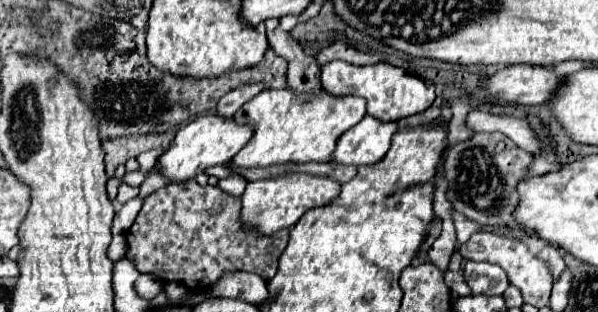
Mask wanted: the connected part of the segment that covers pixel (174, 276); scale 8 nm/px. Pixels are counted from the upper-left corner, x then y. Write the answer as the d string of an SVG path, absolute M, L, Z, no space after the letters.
M195 179L181 185L165 185L143 201L143 209L139 211L131 229L127 231L125 235L129 245L127 259L131 259L141 273L151 273L161 283L171 283L171 281L181 283L191 291L209 289L223 271L251 271L263 277L265 281L269 281L277 271L277 261L279 261L277 247L281 255L283 249L287 247L289 231L283 229L279 231L279 235L269 235L269 237L245 233L241 229L239 211L241 211L241 199L231 197L219 187L213 187L213 185L201 187Z

